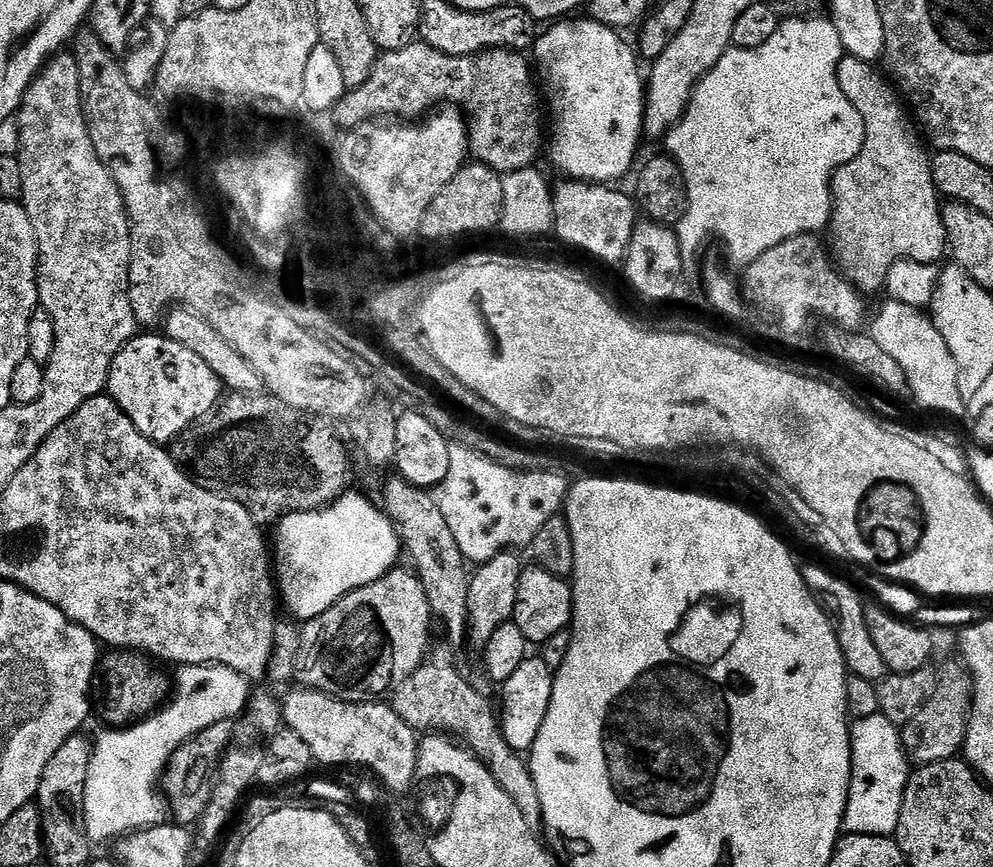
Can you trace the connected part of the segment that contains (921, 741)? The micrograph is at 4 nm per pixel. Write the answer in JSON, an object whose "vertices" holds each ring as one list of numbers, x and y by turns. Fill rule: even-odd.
{"vertices":[[959,659,948,660,941,668,937,667,935,673,934,694,930,694,926,706,922,706,922,710,918,710,918,714,914,714,914,718,910,718,910,722,903,725,900,733,904,752,908,755,909,761,916,766,957,759,964,747,964,739,968,729,968,715,972,713,972,676,963,663]]}

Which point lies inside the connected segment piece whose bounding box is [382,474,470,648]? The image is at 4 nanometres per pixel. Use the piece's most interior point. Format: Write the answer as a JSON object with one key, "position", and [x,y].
{"position":[425,537]}

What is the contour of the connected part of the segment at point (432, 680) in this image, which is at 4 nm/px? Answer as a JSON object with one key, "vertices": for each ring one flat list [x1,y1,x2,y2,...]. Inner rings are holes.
{"vertices":[[421,664,414,674,410,674,410,678,406,678,406,682,402,682,402,686,391,693,390,706,398,718,402,718,406,726,415,728,417,733,447,734,469,748,486,766,486,770,494,774,494,782,498,782,498,786,502,786,502,790,514,798,514,806,522,810,526,826,533,830,543,829,538,786,534,786,529,761,506,742,497,709,492,709,487,698,458,669,448,664]]}

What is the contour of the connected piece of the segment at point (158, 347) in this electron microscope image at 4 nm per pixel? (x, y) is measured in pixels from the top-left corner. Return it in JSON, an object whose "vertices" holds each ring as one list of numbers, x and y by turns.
{"vertices":[[137,334,125,344,124,349,112,358,106,392,147,440,161,446,171,445,176,437,188,431,201,418,207,417,222,399,222,385,214,370,210,370,210,366,206,366,206,362,202,362,198,354,186,350,186,346,169,340,163,334]]}

